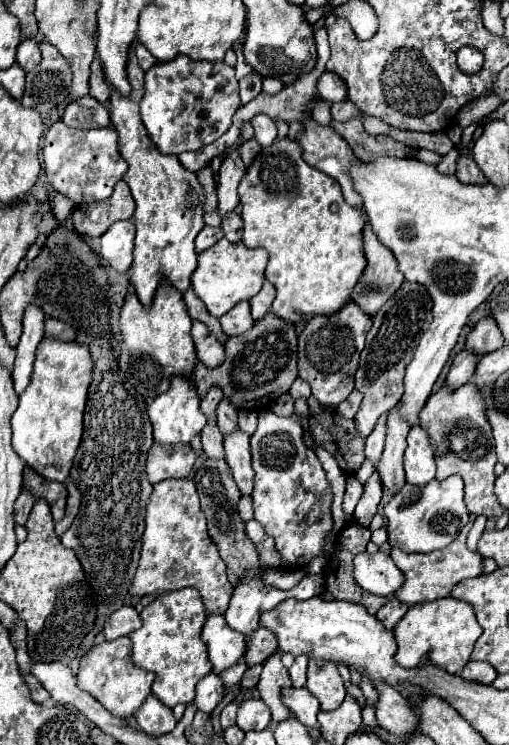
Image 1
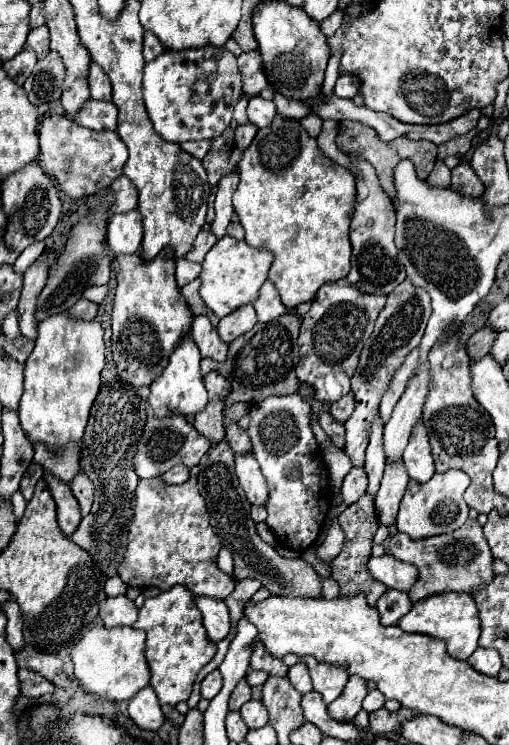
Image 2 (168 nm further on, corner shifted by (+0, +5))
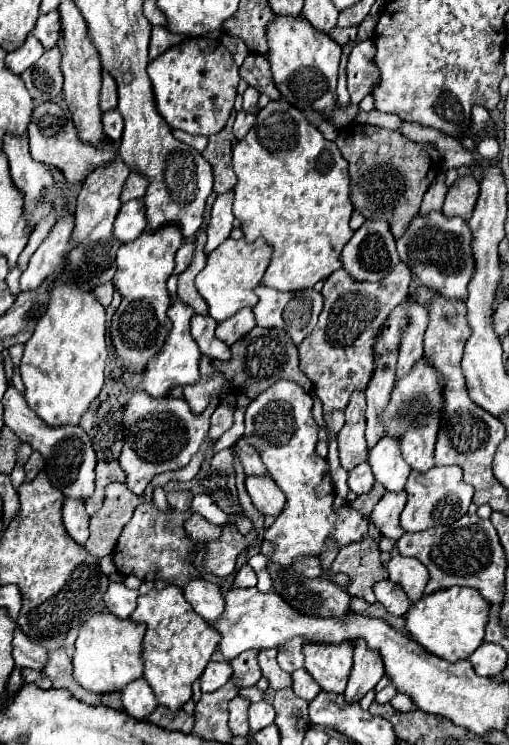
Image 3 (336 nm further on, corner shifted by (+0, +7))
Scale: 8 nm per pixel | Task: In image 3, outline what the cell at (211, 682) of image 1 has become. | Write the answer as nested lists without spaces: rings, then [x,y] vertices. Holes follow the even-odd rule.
[[[221,660],[221,662],[209,662],[207,668],[201,674],[201,690],[203,692],[215,692],[221,686],[225,686],[231,678],[231,666]]]

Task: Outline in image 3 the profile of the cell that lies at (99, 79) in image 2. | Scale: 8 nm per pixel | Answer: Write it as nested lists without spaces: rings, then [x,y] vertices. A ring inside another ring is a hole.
[[[103,70],[103,86],[101,86],[101,96],[99,96],[99,106],[101,110],[113,110],[117,106],[117,86],[115,80],[109,76],[109,72]]]

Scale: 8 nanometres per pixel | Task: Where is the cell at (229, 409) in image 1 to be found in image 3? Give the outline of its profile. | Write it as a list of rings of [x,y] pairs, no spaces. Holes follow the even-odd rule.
[[[243,436],[233,444],[233,448],[235,448],[237,458],[241,460],[241,466],[243,466],[247,476],[251,476],[251,474],[267,474],[267,468],[263,466],[263,462],[259,458],[259,452],[253,446],[249,446]]]

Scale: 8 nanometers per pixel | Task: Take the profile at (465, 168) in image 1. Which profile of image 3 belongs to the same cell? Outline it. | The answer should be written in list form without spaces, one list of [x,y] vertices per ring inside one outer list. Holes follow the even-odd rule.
[[[463,174],[451,184],[443,204],[443,212],[447,216],[461,216],[469,220],[475,208],[477,196],[479,196],[479,182],[471,174]]]

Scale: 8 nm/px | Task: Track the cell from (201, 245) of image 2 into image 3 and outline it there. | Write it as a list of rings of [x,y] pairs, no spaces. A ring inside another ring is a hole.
[[[195,240],[183,244],[183,246],[177,250],[177,258],[175,258],[175,262],[177,262],[175,274],[181,274],[183,270],[187,270],[187,266],[189,266],[191,260],[193,260],[193,254],[195,254]]]

